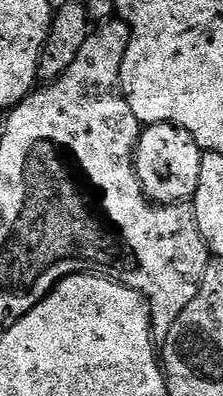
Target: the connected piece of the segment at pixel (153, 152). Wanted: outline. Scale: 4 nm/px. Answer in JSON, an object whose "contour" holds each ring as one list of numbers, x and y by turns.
{"contour":[[173,123,145,126,136,146,136,176,144,194,156,205,188,203,198,189,198,173,202,173,200,147,181,127]]}

